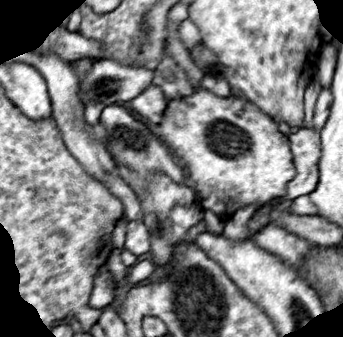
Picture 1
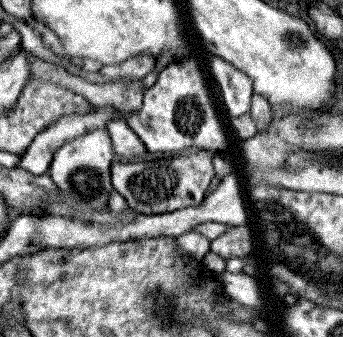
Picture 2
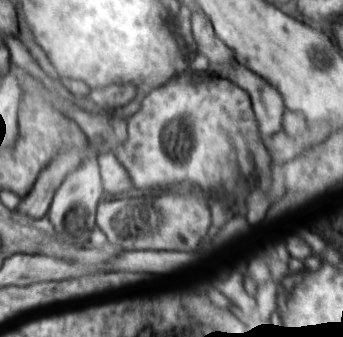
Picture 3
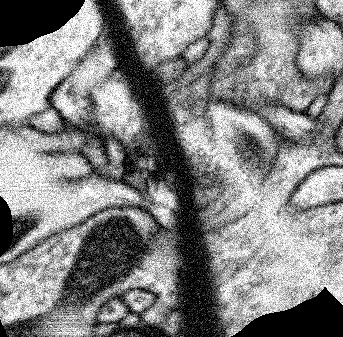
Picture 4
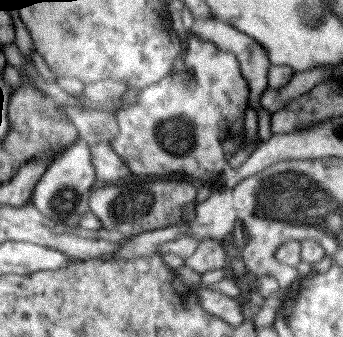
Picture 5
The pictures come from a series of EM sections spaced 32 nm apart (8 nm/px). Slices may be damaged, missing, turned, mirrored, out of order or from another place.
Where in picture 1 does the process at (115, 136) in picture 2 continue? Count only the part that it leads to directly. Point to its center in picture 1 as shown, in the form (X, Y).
(150, 106)

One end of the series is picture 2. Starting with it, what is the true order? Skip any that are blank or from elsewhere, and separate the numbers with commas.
2, 3, 5, 4, 1

